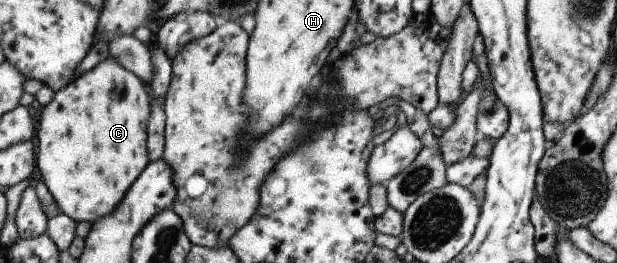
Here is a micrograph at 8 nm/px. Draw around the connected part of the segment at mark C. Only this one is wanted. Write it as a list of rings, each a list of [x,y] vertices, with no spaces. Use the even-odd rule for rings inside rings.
[[[108,56],[89,72],[76,76],[43,108],[38,130],[37,166],[61,213],[76,222],[95,223],[117,210],[129,188],[150,163],[148,126],[152,118],[152,95],[148,86],[117,58]]]

